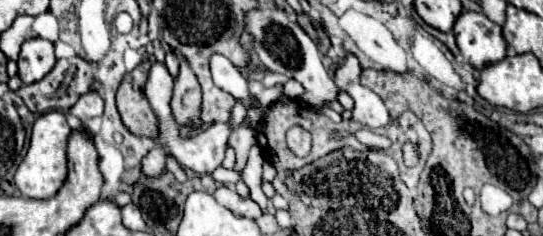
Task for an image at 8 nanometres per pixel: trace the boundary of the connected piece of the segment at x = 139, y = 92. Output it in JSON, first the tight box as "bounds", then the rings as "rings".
{"bounds":[117,60,157,136],"rings":[[[149,60],[141,62],[133,72],[125,74],[119,90],[117,90],[117,110],[121,114],[123,124],[135,136],[157,136],[157,118],[143,94],[143,84],[149,74]]]}

